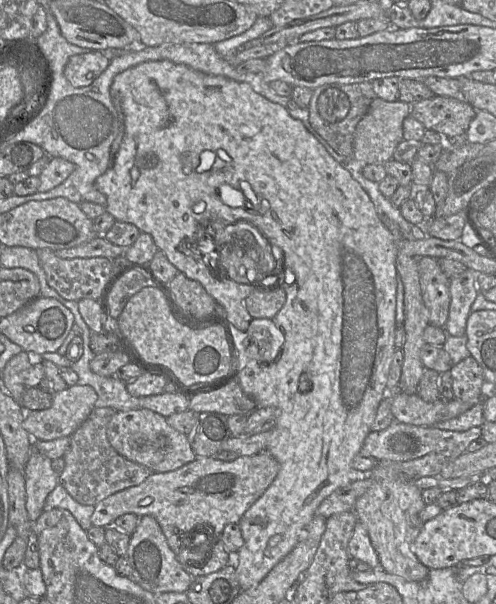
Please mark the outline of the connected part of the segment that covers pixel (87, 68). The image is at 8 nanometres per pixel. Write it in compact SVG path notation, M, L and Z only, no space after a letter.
M99 50L76 54L69 58L64 75L75 88L89 86L108 67L110 60Z

